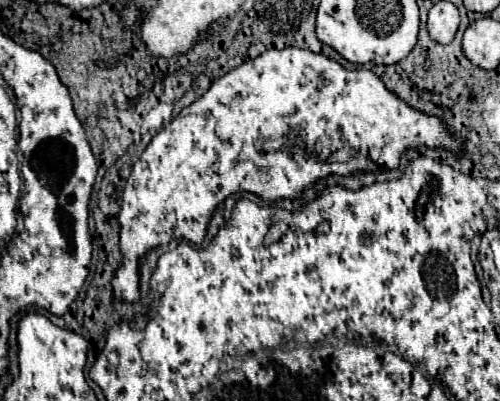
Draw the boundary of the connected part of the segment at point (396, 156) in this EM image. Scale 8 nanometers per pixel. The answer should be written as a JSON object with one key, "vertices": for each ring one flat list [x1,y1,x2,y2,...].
{"vertices":[[285,48,285,50,267,50,261,56,257,56,255,60,249,60,245,64,241,64,239,68,231,70,229,74,225,74,223,78,217,78,211,88,191,106,183,108,181,114,177,118,171,120,171,124,167,128,163,128,151,142,149,146,143,150,141,158,133,164,131,176,125,184,123,190,123,204,119,210,119,248,121,248,121,266,115,270,113,280,111,280,111,288,113,288,113,296,121,302,137,302,139,300,139,266,145,260,145,256,157,248,157,246,165,246,165,240,173,240,173,238,185,238,193,244,201,244,205,240,207,234,207,226,209,220,215,212,215,208,225,202,227,196,235,194,235,192,251,192,255,196,259,196,265,202,277,202,277,200,295,200,297,196,301,196,307,188,311,188,315,182,337,174,337,176,353,176,359,172,375,172,375,170,397,170,399,168,399,160,401,156,409,150,409,148,421,148,421,146,429,146,429,148,445,148,447,152,455,154,457,158,465,158,467,150,461,138,457,138,449,126,433,114,421,112,411,108,405,100,401,100,395,92,387,90,385,84,381,82,381,78,373,72,373,70,347,70,343,68,339,62,335,62,333,58,325,56,325,54,315,54,311,50,303,50,303,48]]}

